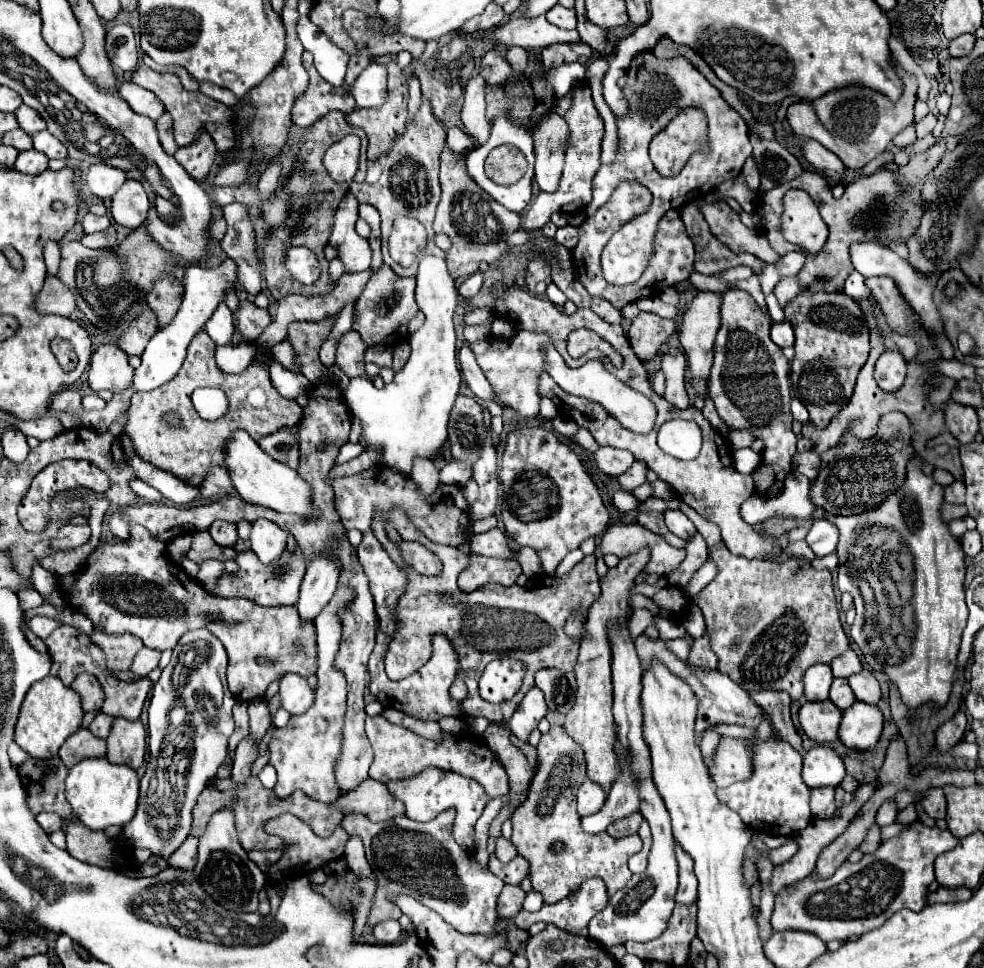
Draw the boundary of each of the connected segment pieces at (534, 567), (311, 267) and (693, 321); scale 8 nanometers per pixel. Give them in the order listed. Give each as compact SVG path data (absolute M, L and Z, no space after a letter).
M519 548L519 552L517 552L515 558L517 558L517 562L521 564L523 574L525 574L527 578L533 578L533 576L539 574L541 564L539 564L539 558L537 558L535 550L531 550L531 548Z
M291 246L285 253L284 264L301 284L313 284L319 278L317 256L305 246Z
M697 292L693 302L689 304L689 308L683 312L683 318L681 318L679 328L677 328L679 344L687 356L687 362L689 362L691 386L693 386L695 396L699 396L701 400L709 398L707 382L709 382L709 372L713 366L713 340L715 340L715 334L717 334L719 324L721 324L719 306L721 304L719 304L719 298L715 292Z

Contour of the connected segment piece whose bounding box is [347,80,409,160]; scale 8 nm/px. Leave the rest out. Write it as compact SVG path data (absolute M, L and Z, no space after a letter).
M389 80L389 98L379 108L357 108L347 116L351 126L361 126L369 138L367 158L375 160L391 148L395 136L403 134L407 124L407 84Z

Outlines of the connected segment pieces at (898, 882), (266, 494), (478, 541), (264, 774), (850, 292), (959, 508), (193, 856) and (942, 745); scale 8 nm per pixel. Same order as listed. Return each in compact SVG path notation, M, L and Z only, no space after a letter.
M915 822L899 836L885 840L877 852L865 854L857 864L845 862L831 878L815 880L813 874L795 886L781 890L775 896L771 924L775 930L807 930L815 932L825 942L845 942L853 934L861 936L883 926L883 922L901 908L919 912L927 906L925 894L929 892L929 884L935 880L935 858L953 850L957 842L959 838L949 830L927 828L925 824Z
M235 430L235 434L227 438L223 458L231 482L245 502L273 508L277 512L293 512L297 516L311 514L311 486L301 480L297 472L291 470L287 464L273 460L265 450L261 450L261 446L245 430Z
M499 528L485 533L474 534L471 541L471 552L493 556L493 558L511 558L511 548L507 546L505 534Z
M267 764L257 776L263 786L267 786L267 788L273 788L275 786L275 768L273 766Z
M851 272L849 278L845 280L845 288L843 292L855 300L863 300L863 298L873 298L871 290L867 290L865 286L865 278L859 272Z
M944 503L941 508L941 518L945 520L945 522L951 522L951 520L955 520L955 518L963 518L963 516L967 516L968 511L965 505L956 505L956 504L948 504Z
M189 836L169 858L169 866L177 868L177 870L185 870L191 872L195 868L195 860L197 860L197 838Z
M955 712L955 716L951 720L947 720L945 724L941 724L935 732L935 746L945 752L947 748L959 744L963 740L963 734L967 730L967 716L965 712Z

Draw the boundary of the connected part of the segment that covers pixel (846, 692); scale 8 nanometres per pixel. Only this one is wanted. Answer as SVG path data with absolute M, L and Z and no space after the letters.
M835 678L835 680L833 680L829 700L831 700L833 704L837 704L841 710L849 708L849 706L855 702L853 690L847 686L847 680L843 680L843 678Z

